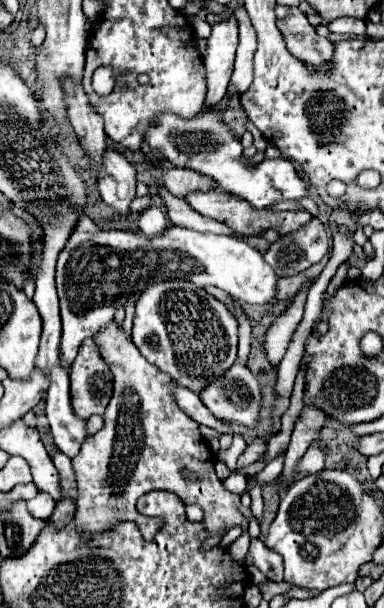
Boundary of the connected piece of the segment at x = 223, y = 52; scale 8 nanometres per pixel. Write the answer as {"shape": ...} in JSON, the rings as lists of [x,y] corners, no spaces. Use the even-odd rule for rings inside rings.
{"shape":[[[231,16],[225,22],[213,26],[211,36],[207,38],[207,48],[203,56],[203,64],[207,70],[207,98],[205,106],[217,106],[227,92],[229,78],[233,74],[237,50],[237,24]]]}

